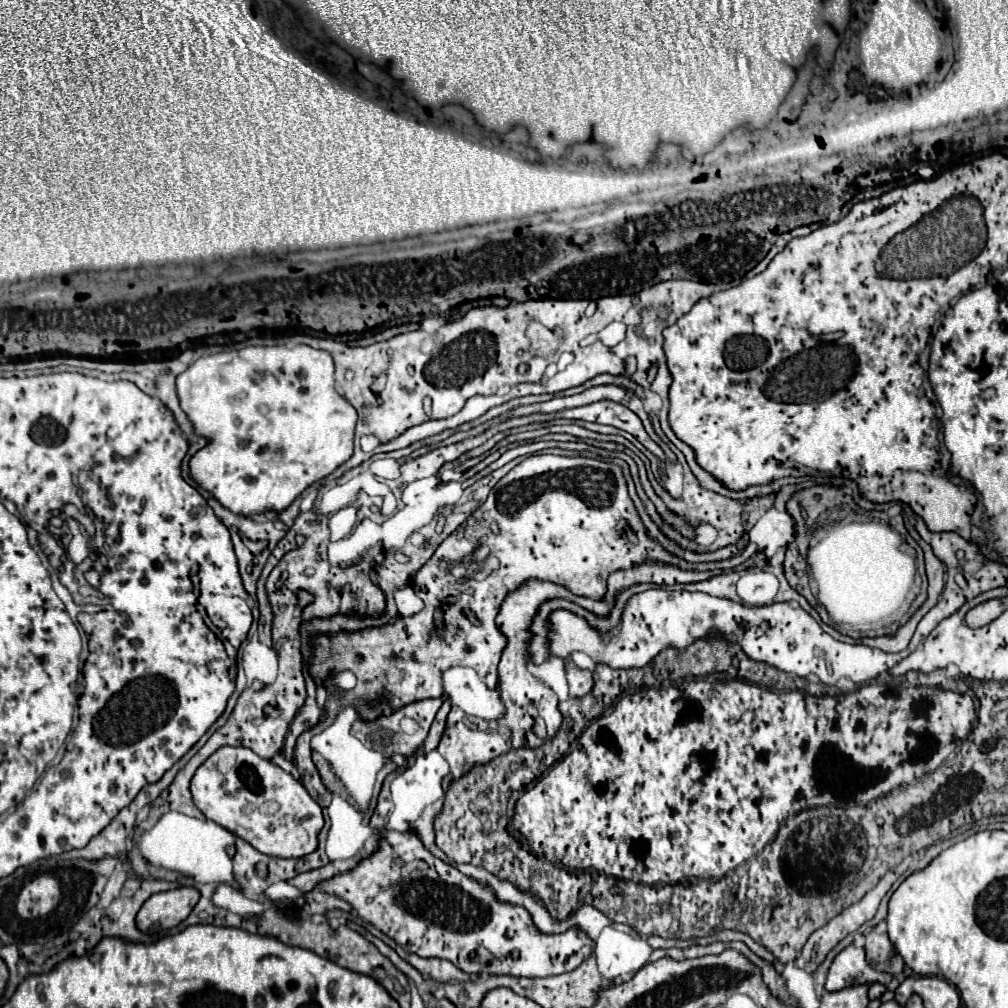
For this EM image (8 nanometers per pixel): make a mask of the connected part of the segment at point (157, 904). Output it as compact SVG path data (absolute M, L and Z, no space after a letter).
M182 886L176 890L152 894L136 916L138 928L142 932L174 928L188 918L198 900L200 892L194 886Z

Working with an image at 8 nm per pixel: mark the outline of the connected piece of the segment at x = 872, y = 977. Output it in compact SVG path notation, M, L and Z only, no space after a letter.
M852 944L834 958L834 962L828 970L826 990L838 992L838 990L844 990L844 988L856 986L856 984L874 984L874 982L888 984L890 980L892 980L890 974L874 970L866 960L866 952Z

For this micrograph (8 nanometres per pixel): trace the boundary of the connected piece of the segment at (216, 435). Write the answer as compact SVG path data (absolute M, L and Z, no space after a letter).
M248 346L242 350L234 350L234 352L222 352L222 354L212 354L212 356L202 356L200 360L196 360L186 372L182 372L176 378L176 386L178 386L178 396L180 396L180 406L182 410L188 414L188 418L194 424L196 434L204 436L210 440L210 444L200 450L192 460L190 460L190 472L192 478L204 486L208 492L212 492L222 506L226 506L228 510L236 512L236 514L254 514L254 512L264 512L264 510L274 510L280 512L284 508L288 508L310 484L326 478L328 474L332 474L340 464L344 464L350 456L352 456L352 446L354 446L354 426L356 426L356 410L336 392L336 384L334 384L334 362L332 356L324 350L314 350L310 346L294 346L294 348L286 348L286 346Z

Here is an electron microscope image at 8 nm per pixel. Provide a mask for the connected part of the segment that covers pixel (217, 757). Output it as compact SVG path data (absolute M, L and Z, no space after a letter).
M224 746L216 754L212 754L194 774L192 782L192 798L198 810L212 822L228 828L238 838L252 844L256 850L276 856L276 858L304 858L318 848L318 834L324 828L324 816L320 804L308 794L304 784L292 778L288 772L278 768L266 758L260 758L256 752L248 748Z

